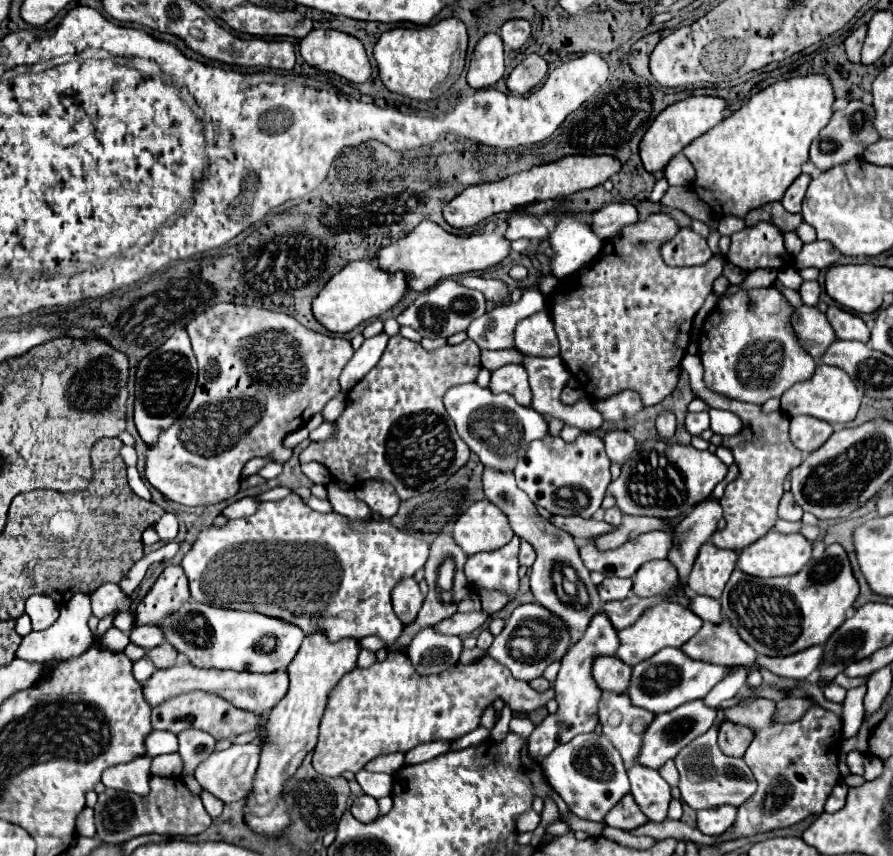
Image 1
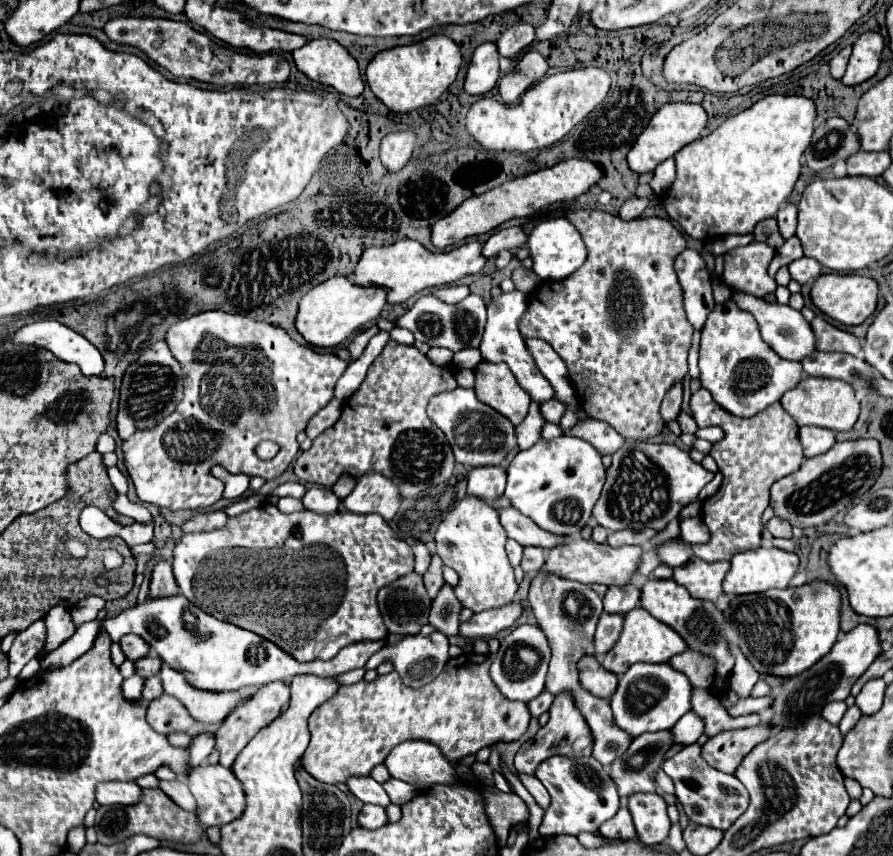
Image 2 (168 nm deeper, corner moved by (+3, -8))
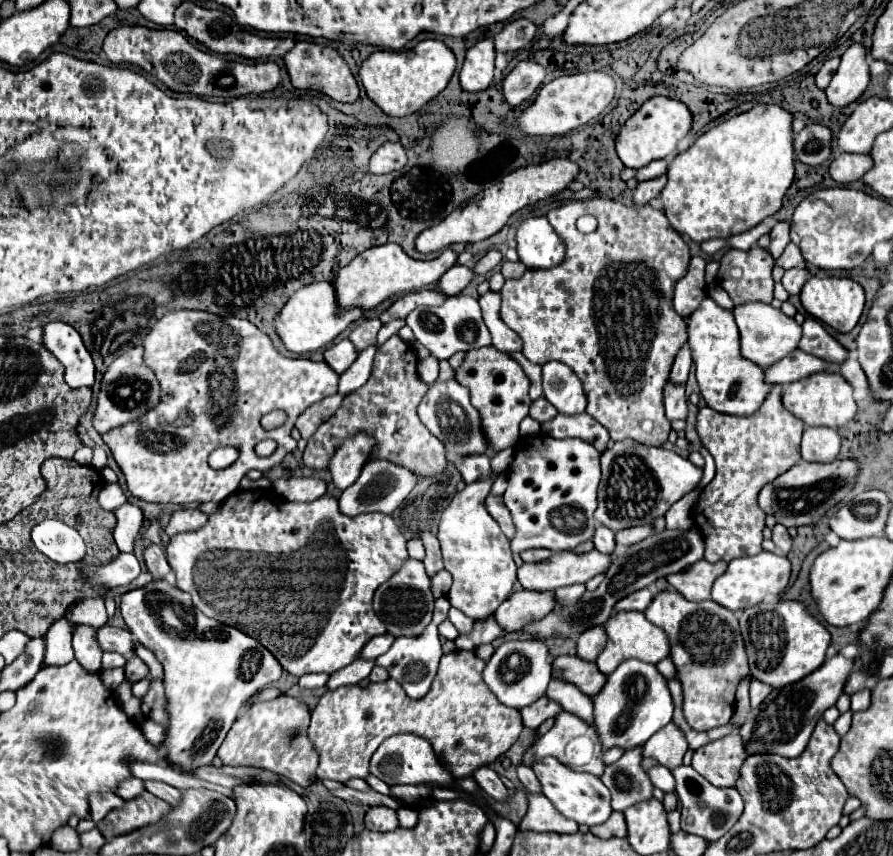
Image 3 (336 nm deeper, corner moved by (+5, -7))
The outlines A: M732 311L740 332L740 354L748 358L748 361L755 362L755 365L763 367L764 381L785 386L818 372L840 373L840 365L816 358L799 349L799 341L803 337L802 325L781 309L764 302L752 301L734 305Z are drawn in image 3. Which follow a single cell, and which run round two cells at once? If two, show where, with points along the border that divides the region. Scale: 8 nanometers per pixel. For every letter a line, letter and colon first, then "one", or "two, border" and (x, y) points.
A: two, border (798, 349), (794, 349), (785, 357), (780, 358), (764, 369)

